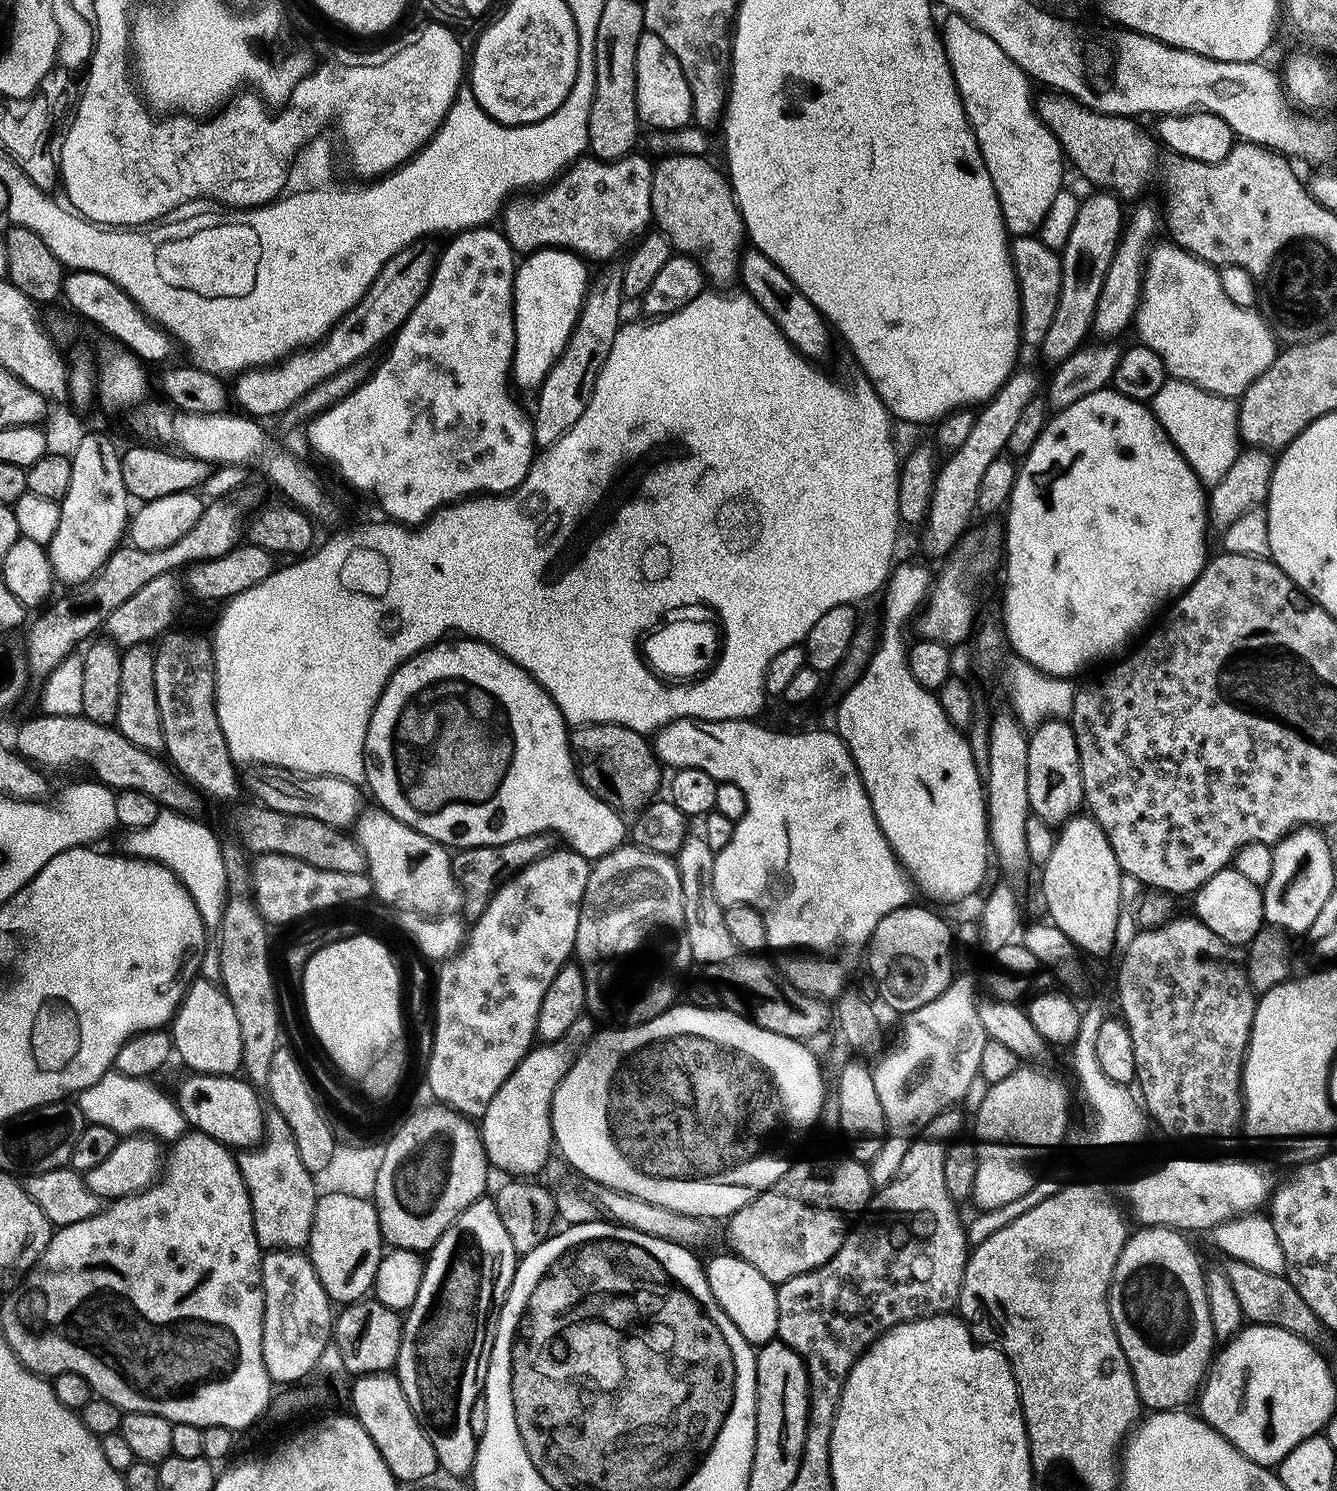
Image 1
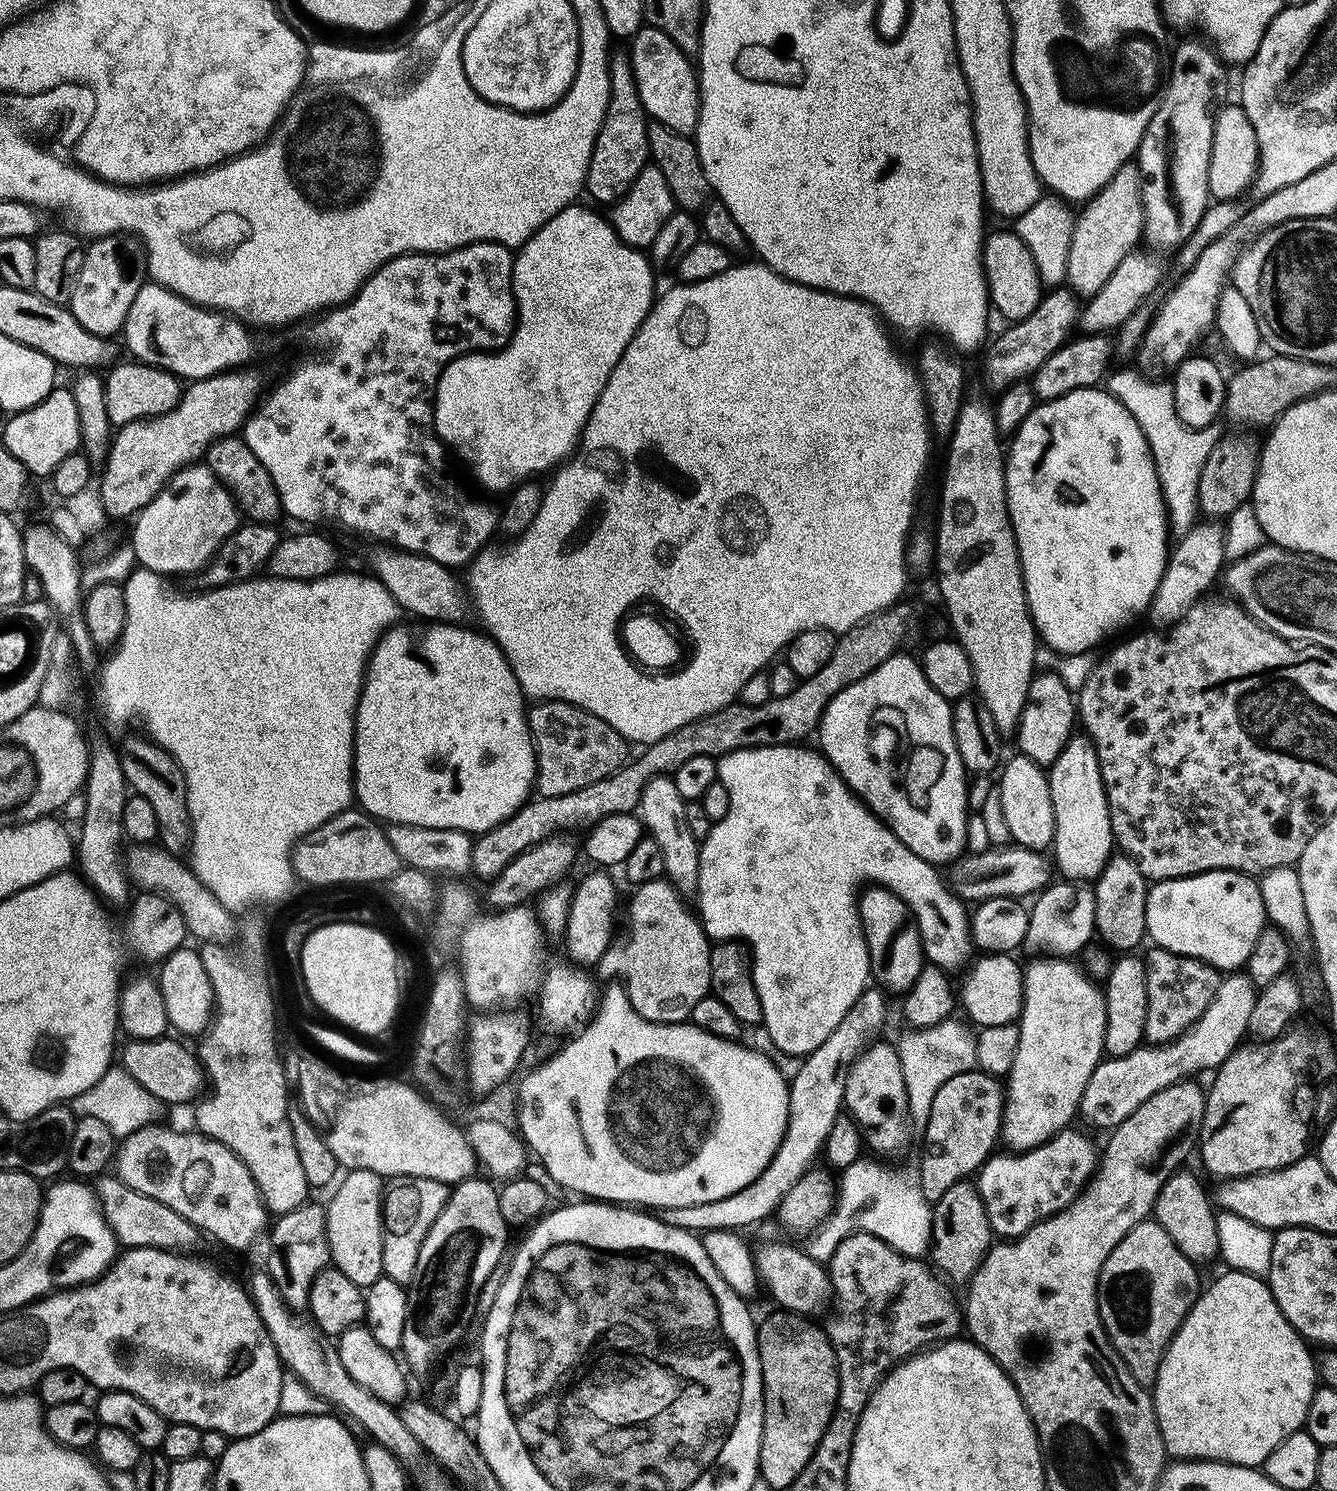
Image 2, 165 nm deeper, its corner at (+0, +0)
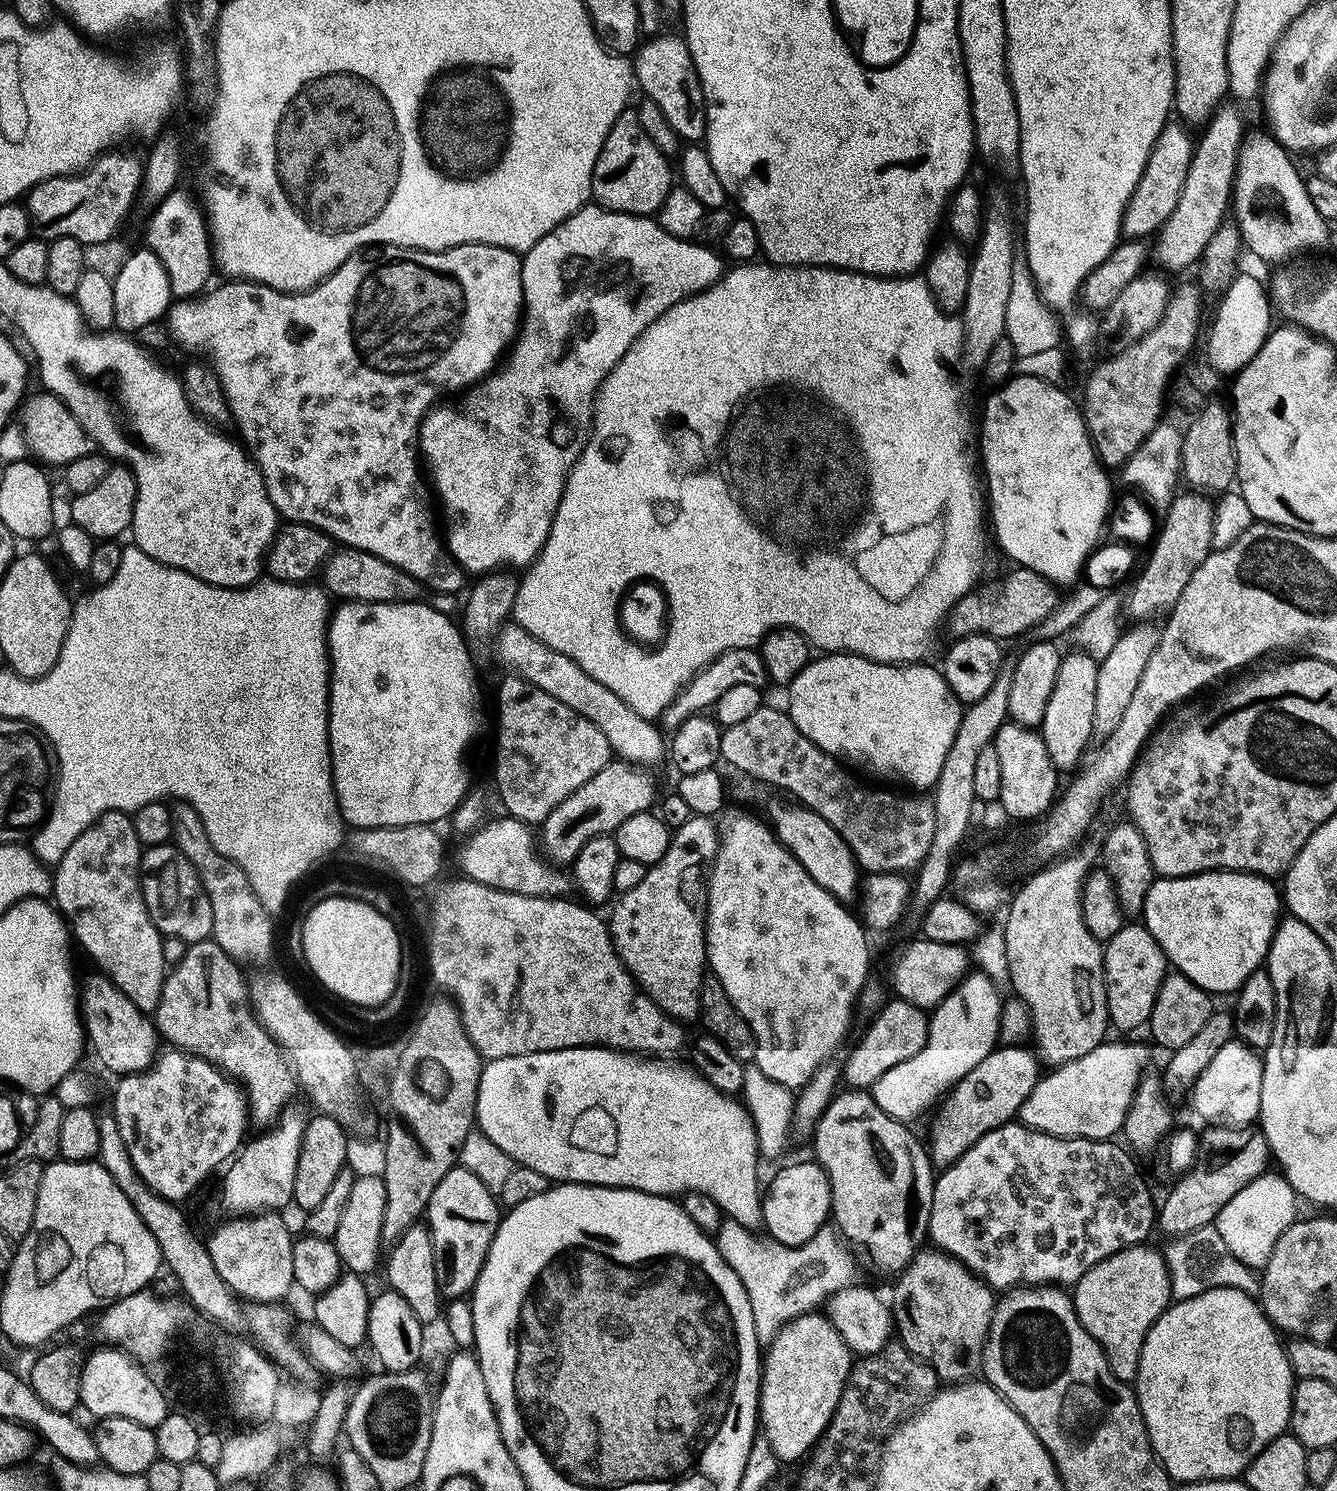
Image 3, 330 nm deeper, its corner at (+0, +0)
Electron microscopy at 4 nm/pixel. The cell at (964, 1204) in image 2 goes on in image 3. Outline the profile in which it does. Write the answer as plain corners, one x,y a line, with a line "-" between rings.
932,1246
921,1247
914,1259
895,1277
891,1303
894,1305
895,1329
899,1343
921,1364
929,1364
936,1372
936,1379
959,1386
971,1381
981,1371
984,1363
984,1347
990,1334
992,1319
996,1313
997,1293
989,1284
971,1272
945,1252

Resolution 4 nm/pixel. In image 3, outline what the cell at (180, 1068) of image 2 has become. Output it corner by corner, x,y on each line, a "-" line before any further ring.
95,975
90,977
85,984
83,981
78,992
80,1014
84,1022
84,1034
91,1051
93,1048
97,1058
100,1059
101,1066
116,1072
117,1077
146,1071
158,1055
158,1047
156,1048
158,1033
155,1023
142,1010
138,1010
138,1006
134,1006
134,1002
130,1002
130,998
126,998
126,994
122,994
122,990
118,990
118,986
114,986
114,982
110,982
107,976

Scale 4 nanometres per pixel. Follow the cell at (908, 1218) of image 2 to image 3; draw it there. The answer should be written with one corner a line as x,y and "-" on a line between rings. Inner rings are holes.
726,1220
717,1229
715,1241
723,1260
738,1274
747,1292
755,1322
755,1336
761,1345
770,1345
775,1335
790,1321
819,1309
838,1290
857,1283
852,1250
841,1240
835,1227
822,1227
809,1242
798,1248
767,1239
764,1241
751,1232
743,1224
-
764,1332
768,1332
768,1336
764,1336

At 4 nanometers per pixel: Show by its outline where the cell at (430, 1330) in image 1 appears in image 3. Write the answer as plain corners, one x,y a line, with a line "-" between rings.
463,1166
451,1168
434,1186
434,1194
428,1203
426,1227
432,1238
432,1253
434,1254
434,1270
436,1271
436,1286
444,1298
464,1298
476,1287
476,1279
486,1262
486,1254
492,1245
492,1239
502,1219
502,1208
497,1197
478,1177

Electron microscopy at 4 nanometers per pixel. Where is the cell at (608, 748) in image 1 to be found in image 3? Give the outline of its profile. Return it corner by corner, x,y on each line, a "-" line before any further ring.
515,674
505,675
500,684
500,725
496,728
496,788
500,791
503,811
529,826
539,826
545,818
582,782
590,782
602,766
613,759
614,753
606,734
584,716
579,716
566,702
558,702
550,694
538,690
530,682

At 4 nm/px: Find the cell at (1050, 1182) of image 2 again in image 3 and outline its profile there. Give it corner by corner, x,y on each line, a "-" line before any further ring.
1013,1122
1010,1124
1003,1124
998,1126
994,1130
990,1130
990,1134
982,1134
982,1138
978,1138
978,1142
974,1142
974,1146
970,1146
970,1150
966,1150
966,1154
962,1154
962,1158
958,1158
951,1166
943,1169
936,1176
936,1185
934,1186
934,1202
930,1206
930,1222
928,1223
928,1235
927,1239
931,1241
933,1245
939,1251
945,1252
948,1256
952,1256
958,1262
962,1262
973,1272
974,1275
979,1276
981,1280
986,1281
993,1290
1011,1290
1013,1288
1019,1288
1021,1286
1075,1286
1082,1278
1082,1274
1086,1274
1086,1270
1090,1270
1098,1262
1102,1262
1106,1258
1110,1258
1118,1250
1123,1248
1129,1248
1132,1244
1143,1244
1149,1238
1152,1228
1154,1232
1154,1225
1158,1220
1158,1204
1157,1201
1152,1201
1152,1192
1148,1189
1146,1181
1140,1177
1140,1172
1136,1169
1136,1164
1133,1153
1129,1151
1127,1147
1119,1148
1116,1145
1115,1139
1110,1140
1087,1140
1086,1138
1070,1138
1069,1136
1051,1136
1045,1132
1039,1132
1033,1128
1027,1128
1026,1125
1019,1122

